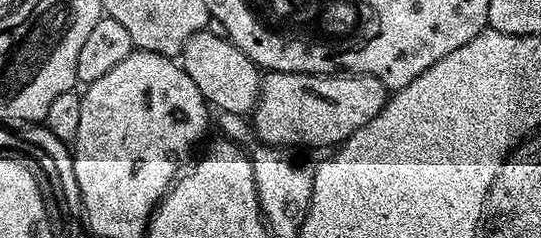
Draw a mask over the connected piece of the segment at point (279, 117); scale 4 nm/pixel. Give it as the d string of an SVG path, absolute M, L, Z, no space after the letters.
M270 71L261 76L261 90L257 92L257 105L251 112L251 120L262 144L282 149L333 149L378 115L386 98L386 87L370 75L296 75Z

